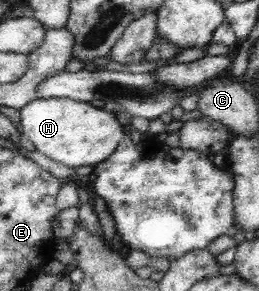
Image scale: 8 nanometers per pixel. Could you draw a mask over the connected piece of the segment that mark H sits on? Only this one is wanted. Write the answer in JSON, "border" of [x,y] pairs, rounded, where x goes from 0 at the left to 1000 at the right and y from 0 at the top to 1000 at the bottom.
{"border":[[[147,337],[73,375],[93,464],[139,502],[147,526],[263,574],[332,574],[417,546],[456,509],[479,464],[448,395],[347,351],[247,337]]]}

